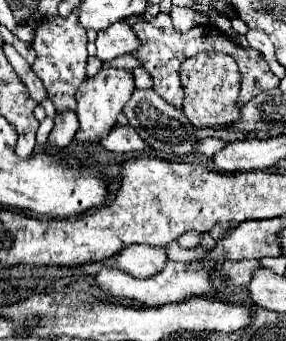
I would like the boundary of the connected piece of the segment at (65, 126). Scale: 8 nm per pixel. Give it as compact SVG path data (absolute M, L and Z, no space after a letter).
M74 111L56 113L56 117L54 117L54 129L50 131L48 145L50 147L58 147L58 149L68 147L76 131L78 131L78 119L76 119Z

